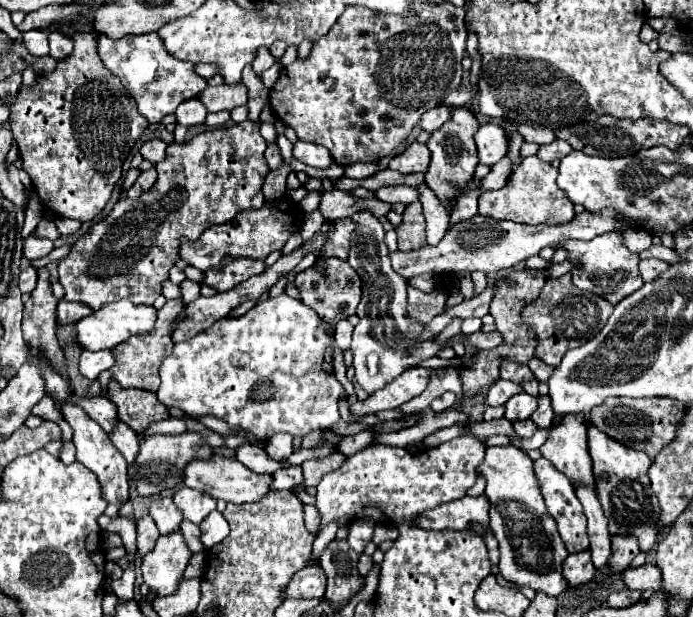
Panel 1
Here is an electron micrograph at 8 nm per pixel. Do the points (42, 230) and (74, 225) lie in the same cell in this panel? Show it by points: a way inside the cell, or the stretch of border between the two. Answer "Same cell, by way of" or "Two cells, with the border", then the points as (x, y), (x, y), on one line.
Two cells, with the border (55, 220), (57, 229), (60, 235), (62, 236)

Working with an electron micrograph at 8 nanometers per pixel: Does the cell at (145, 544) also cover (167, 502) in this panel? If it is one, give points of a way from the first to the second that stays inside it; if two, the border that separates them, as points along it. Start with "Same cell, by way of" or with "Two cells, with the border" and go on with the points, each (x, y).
Two cells, with the border (149, 514), (155, 520), (160, 535)

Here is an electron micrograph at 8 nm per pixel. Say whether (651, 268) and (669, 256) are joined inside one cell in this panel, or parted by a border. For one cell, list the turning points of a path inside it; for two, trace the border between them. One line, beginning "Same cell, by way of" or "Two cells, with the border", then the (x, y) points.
Two cells, with the border (640, 260), (657, 258), (661, 259), (661, 261), (666, 261), (670, 264)

